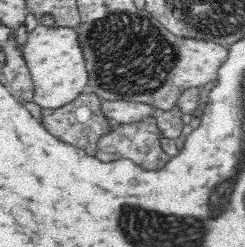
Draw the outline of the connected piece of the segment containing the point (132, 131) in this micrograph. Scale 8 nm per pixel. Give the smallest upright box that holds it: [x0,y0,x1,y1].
[96,118,171,170]

